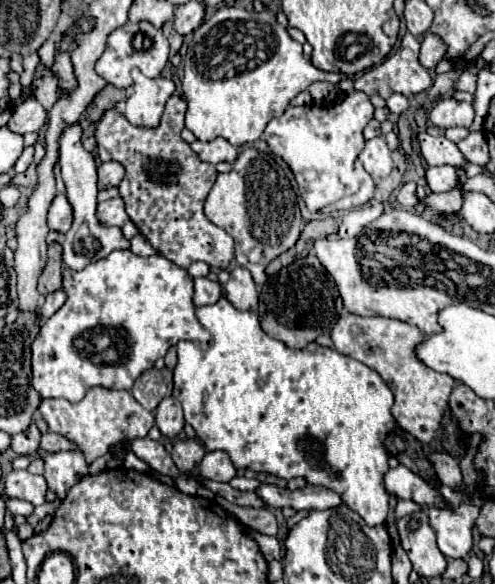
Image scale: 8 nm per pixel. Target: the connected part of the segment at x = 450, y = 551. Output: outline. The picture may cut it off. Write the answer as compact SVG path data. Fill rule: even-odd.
M461 503L453 513L449 509L429 509L429 521L437 535L437 545L445 557L463 559L471 551L471 527L479 517L479 507Z

